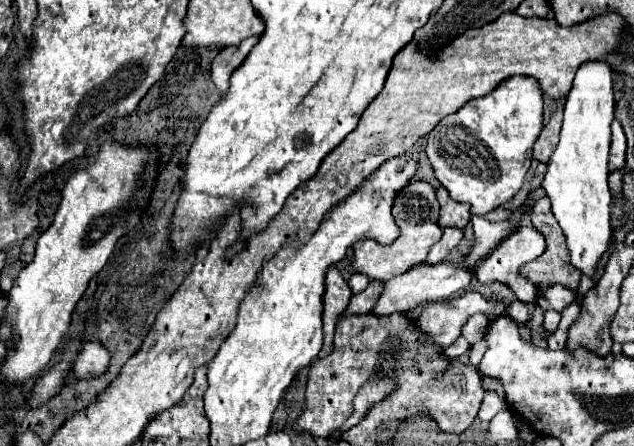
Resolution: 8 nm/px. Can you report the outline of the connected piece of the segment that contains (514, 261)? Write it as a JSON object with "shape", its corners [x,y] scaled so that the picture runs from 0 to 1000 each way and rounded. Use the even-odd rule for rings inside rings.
{"shape":[[[817,511],[808,529],[801,529],[795,543],[789,543],[779,565],[754,592],[751,601],[751,623],[760,637],[773,637],[773,632],[785,632],[785,637],[798,637],[817,673],[823,677],[842,677],[845,673],[845,641],[823,614],[823,596],[839,587],[845,574],[852,574],[861,561],[861,538],[858,529],[845,516],[845,511]]]}

